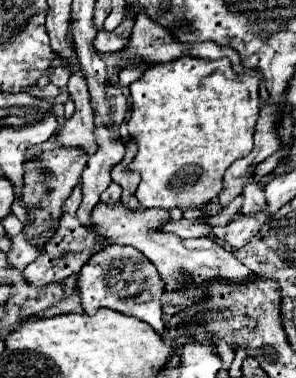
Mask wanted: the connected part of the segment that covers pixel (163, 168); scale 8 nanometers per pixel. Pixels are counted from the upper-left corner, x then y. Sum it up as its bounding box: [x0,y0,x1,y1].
[128,58,262,210]

